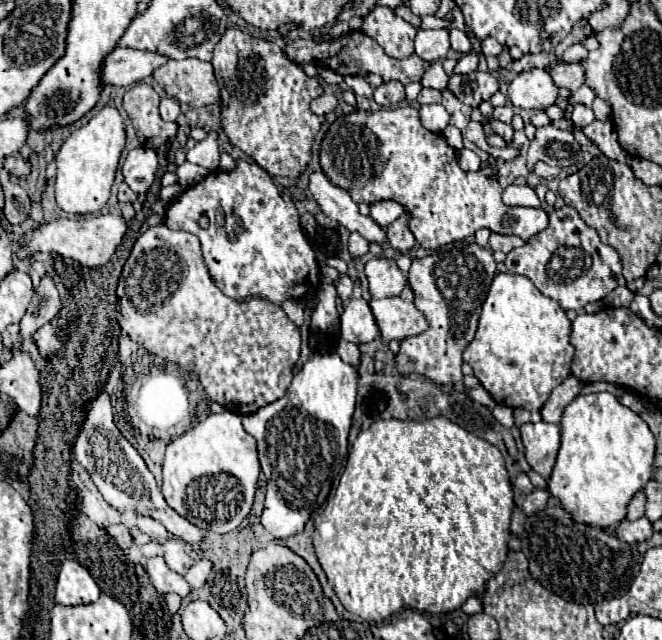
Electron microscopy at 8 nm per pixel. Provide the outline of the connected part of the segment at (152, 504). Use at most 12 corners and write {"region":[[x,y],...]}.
{"region":[[105,389],[83,403],[71,455],[117,511],[163,523],[199,549],[203,531],[165,503],[115,427]]}

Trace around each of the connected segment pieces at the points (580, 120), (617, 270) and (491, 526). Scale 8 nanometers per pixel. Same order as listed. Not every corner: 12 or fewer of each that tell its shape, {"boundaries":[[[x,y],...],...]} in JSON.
{"boundaries":[[[575,105],[573,123],[587,127],[595,121],[591,107]],[[569,205],[505,259],[565,311],[625,285]],[[447,417],[351,445],[315,555],[373,623],[481,595],[499,449]]]}

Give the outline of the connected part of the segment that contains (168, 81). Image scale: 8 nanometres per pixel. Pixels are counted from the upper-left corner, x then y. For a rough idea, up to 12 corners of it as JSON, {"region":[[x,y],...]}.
{"region":[[169,61],[153,73],[169,97],[219,103],[207,61]]}

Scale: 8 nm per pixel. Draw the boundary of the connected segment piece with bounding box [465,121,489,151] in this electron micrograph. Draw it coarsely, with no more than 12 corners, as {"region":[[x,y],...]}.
{"region":[[471,121],[465,137],[483,151],[489,149],[481,123]]}

